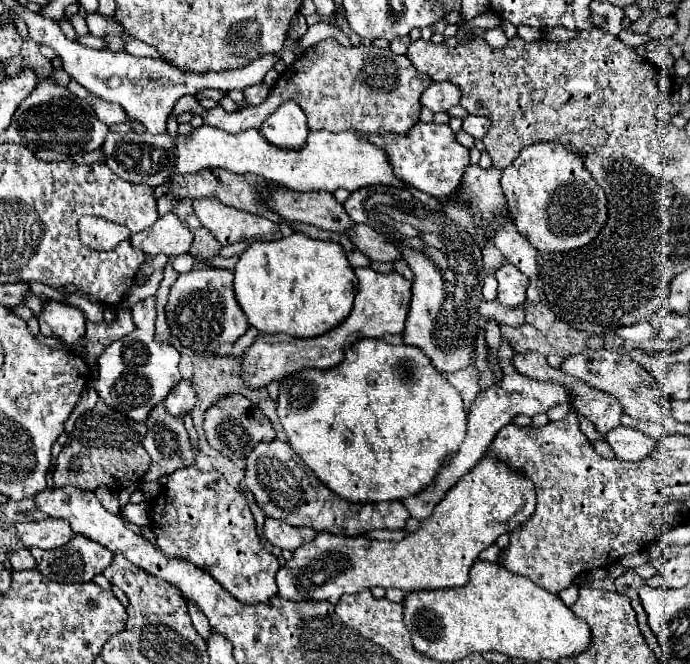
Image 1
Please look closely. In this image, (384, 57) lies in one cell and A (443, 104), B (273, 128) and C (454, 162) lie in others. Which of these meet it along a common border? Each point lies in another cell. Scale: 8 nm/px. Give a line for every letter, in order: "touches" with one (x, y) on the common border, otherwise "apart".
A: touches (421, 94)
B: touches (281, 105)
C: touches (388, 133)

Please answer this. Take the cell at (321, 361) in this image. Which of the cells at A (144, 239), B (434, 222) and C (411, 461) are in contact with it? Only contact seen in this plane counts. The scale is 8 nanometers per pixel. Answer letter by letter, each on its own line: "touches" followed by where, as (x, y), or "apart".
A: apart
B: touches (409, 308)
C: touches (332, 366)

